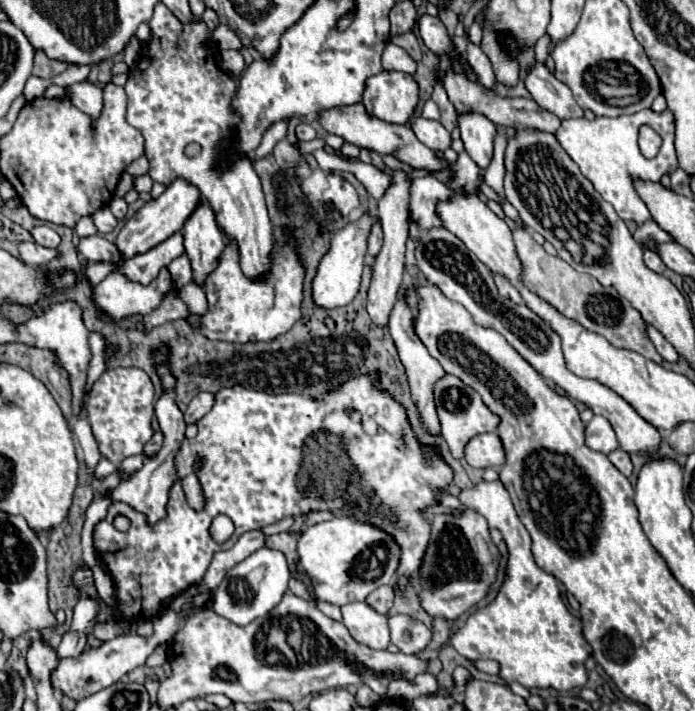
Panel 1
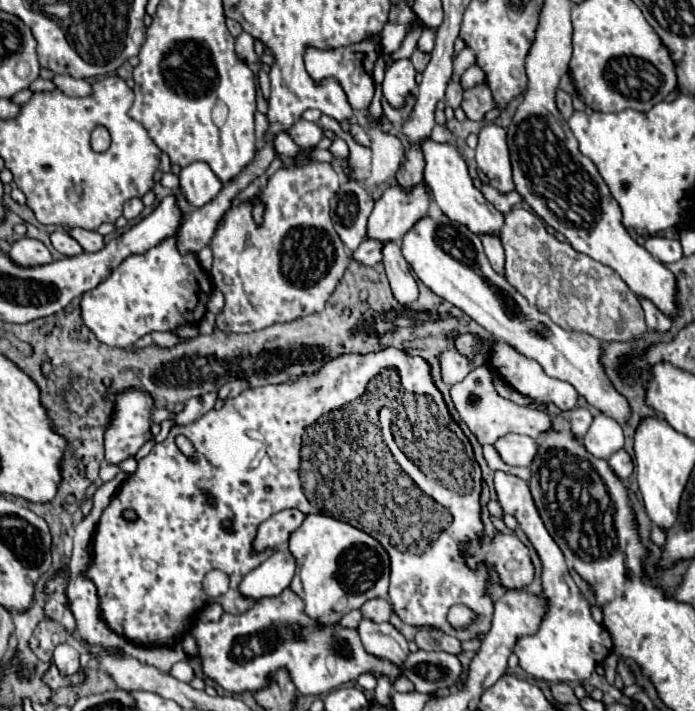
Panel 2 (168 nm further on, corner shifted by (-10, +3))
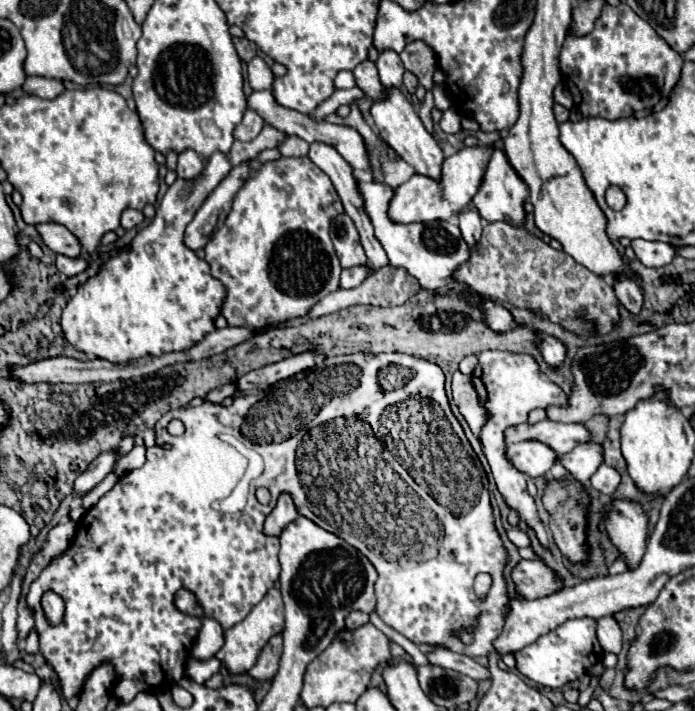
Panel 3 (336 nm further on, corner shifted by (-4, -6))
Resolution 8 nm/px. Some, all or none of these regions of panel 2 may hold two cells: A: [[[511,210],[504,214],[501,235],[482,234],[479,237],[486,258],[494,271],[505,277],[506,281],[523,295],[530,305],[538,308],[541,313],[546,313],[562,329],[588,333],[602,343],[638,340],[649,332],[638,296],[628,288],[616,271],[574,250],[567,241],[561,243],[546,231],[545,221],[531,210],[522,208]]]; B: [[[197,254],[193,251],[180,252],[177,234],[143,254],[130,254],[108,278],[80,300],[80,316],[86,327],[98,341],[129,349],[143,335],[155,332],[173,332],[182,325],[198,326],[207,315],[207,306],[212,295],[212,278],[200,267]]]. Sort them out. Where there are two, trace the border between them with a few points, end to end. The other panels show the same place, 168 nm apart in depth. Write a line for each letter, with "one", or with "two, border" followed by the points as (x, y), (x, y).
A: two, border (499, 236), (498, 238), (504, 252), (504, 275)
B: one

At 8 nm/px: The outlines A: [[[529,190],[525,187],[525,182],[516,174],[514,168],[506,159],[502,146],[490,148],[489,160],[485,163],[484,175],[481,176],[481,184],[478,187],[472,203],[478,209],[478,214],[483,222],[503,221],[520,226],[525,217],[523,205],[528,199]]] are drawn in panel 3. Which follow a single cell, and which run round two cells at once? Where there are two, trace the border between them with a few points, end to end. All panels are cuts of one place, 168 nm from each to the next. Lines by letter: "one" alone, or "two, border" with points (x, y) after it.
A: one

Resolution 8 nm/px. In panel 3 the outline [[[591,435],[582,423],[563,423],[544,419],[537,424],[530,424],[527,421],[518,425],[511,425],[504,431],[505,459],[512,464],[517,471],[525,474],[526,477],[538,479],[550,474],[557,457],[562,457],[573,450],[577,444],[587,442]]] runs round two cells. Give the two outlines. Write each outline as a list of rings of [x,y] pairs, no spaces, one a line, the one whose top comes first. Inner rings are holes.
[[[544,419],[537,424],[530,424],[526,421],[508,426],[504,431],[506,445],[537,440],[549,446],[559,457],[573,450],[577,444],[590,439],[591,435],[582,423],[563,423],[550,419]]]
[[[526,440],[507,444],[505,459],[526,477],[538,479],[550,474],[557,459],[556,452],[537,440]]]

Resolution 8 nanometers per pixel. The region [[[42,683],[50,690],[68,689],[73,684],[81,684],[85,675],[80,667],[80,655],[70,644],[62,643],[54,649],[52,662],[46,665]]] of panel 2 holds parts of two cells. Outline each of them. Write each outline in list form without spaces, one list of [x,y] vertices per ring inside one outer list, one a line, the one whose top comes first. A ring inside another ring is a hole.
[[[62,643],[54,649],[51,664],[58,668],[62,676],[73,675],[81,670],[79,652],[67,643]]]
[[[49,664],[46,665],[46,671],[43,672],[41,679],[42,683],[45,683],[50,690],[61,690],[68,689],[73,684],[81,684],[85,675],[79,670],[73,675],[62,676],[54,664]]]

